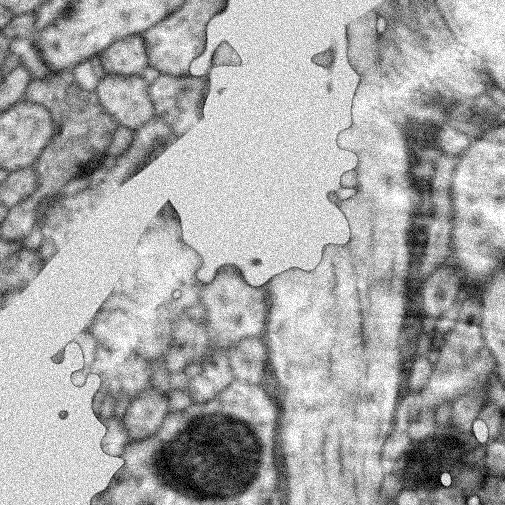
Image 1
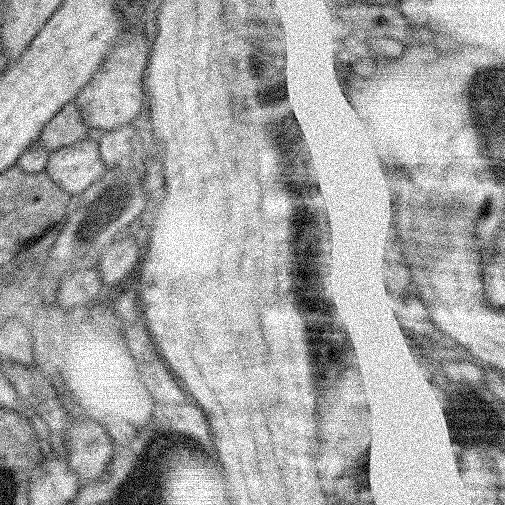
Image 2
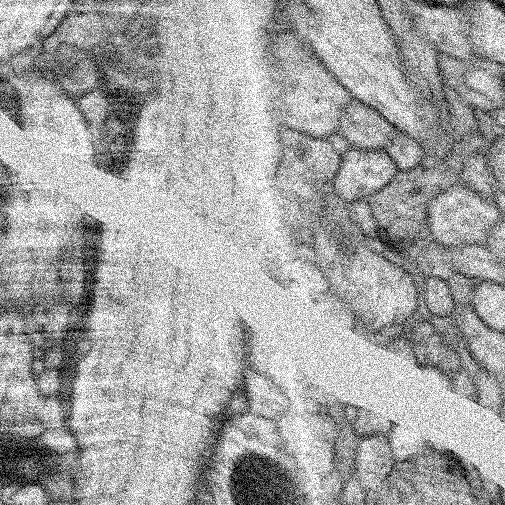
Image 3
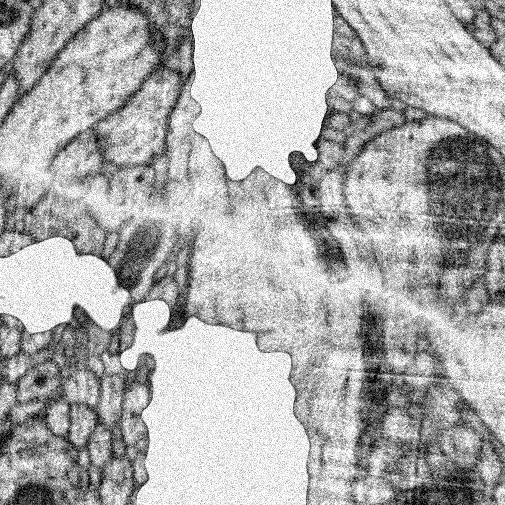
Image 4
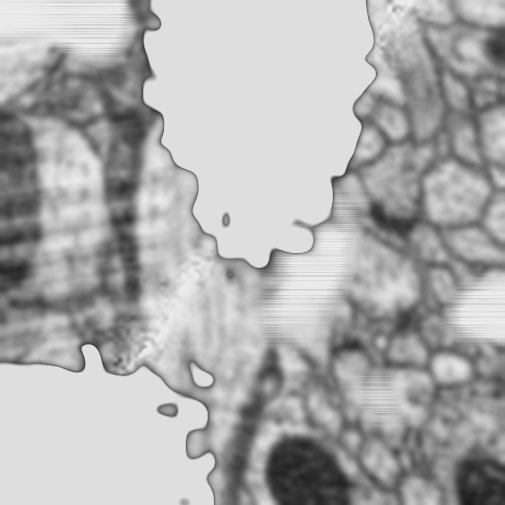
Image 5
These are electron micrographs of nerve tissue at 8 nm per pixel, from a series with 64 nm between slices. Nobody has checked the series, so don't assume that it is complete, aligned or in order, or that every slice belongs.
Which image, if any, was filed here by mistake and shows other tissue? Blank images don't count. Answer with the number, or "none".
none

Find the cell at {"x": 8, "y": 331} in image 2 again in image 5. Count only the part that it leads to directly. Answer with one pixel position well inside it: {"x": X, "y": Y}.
{"x": 406, "y": 348}

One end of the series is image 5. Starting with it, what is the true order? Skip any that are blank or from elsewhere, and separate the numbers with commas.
5, 3, 1, 4, 2

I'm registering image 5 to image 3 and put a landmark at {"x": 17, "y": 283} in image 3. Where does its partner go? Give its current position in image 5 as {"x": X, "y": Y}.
{"x": 57, "y": 281}

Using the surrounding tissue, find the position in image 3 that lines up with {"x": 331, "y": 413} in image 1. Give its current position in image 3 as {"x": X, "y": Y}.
{"x": 158, "y": 408}

